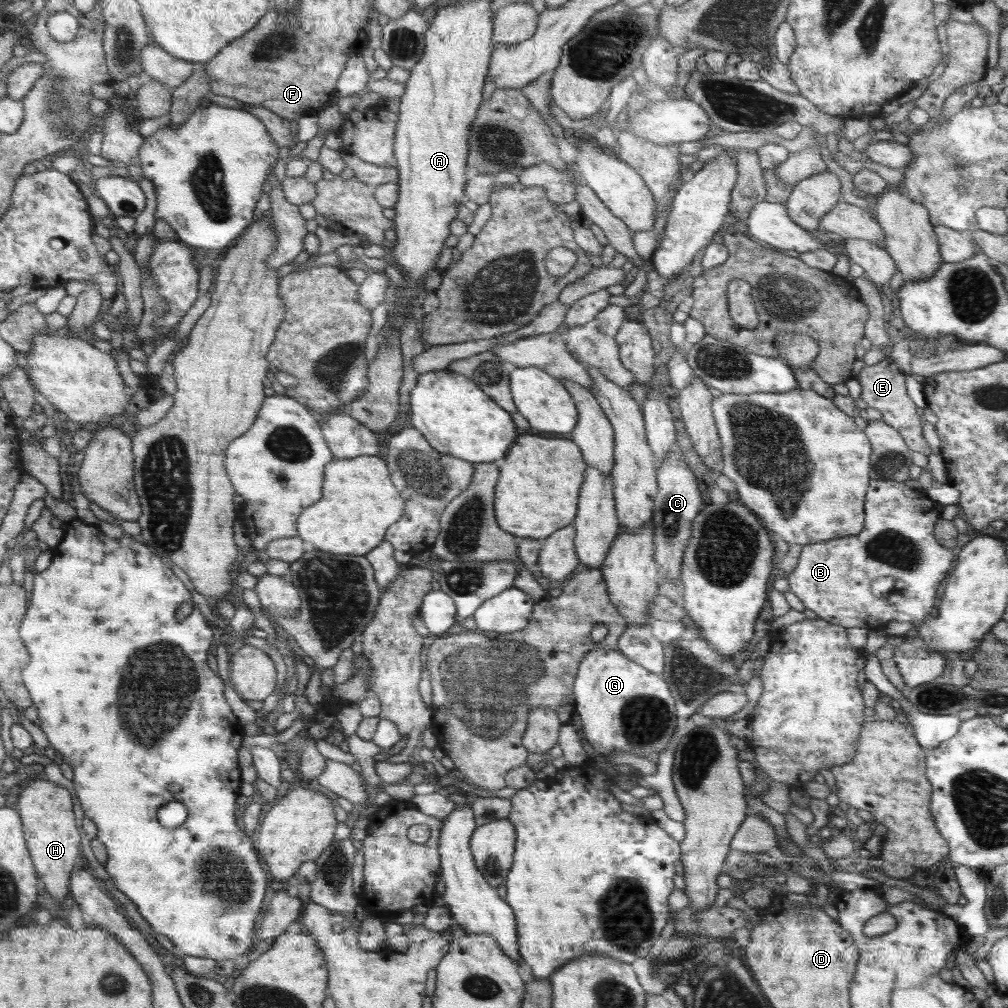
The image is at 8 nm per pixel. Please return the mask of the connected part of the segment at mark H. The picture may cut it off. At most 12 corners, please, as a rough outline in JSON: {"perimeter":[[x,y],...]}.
{"perimeter":[[35,781],[18,797],[44,888],[68,894],[80,834],[66,788]]}

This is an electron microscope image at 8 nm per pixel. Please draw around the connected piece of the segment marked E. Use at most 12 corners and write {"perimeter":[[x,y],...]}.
{"perimeter":[[892,358],[865,366],[861,398],[913,452],[932,453]]}

